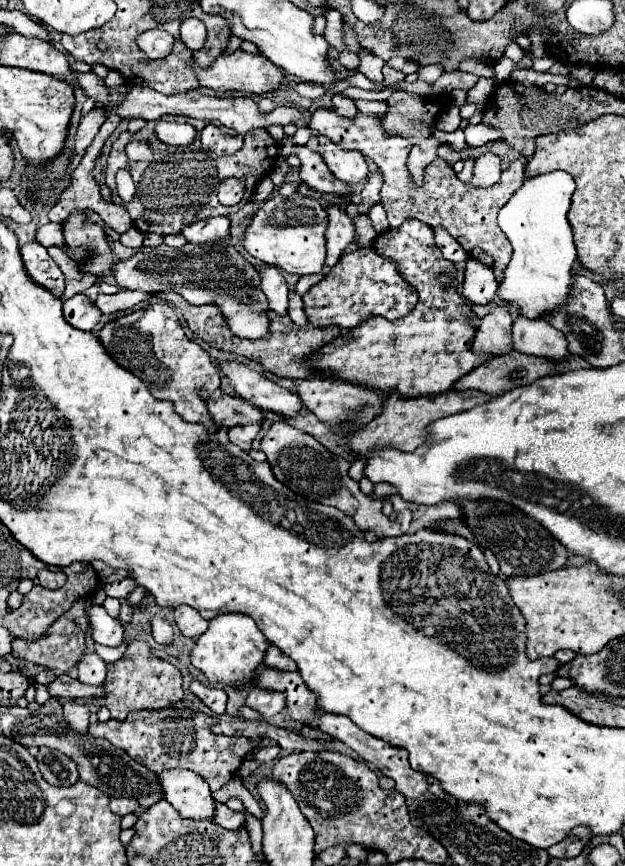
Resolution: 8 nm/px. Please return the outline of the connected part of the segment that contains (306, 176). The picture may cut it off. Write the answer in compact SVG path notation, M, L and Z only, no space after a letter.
M290 140L282 142L278 147L278 153L282 158L288 158L293 154L299 155L299 159L301 159L299 175L307 187L311 187L319 193L333 193L333 195L341 197L345 203L351 203L351 197L353 197L351 185L345 185L339 179L335 179L319 153L315 153L307 146L296 147Z

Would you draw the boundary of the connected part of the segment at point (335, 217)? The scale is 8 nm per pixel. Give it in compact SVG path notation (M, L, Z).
M327 205L325 209L329 217L329 225L325 231L327 261L325 261L325 271L321 275L311 275L313 281L321 281L333 269L341 253L355 241L355 227L353 227L353 221L347 217L347 213L335 205Z

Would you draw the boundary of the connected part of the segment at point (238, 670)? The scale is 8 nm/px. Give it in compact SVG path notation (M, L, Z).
M225 613L209 621L209 629L197 639L191 651L191 663L195 669L205 673L211 683L245 689L253 683L257 665L263 663L269 643L257 629L255 621L241 613Z

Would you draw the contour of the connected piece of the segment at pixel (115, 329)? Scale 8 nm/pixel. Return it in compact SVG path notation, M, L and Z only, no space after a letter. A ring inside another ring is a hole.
M153 303L145 309L119 317L101 329L99 339L117 365L147 383L155 399L171 401L175 405L175 411L185 421L203 423L205 427L209 427L209 431L217 431L217 425L211 421L207 405L197 395L197 389L219 389L221 373L215 367L211 355L201 349L195 341L189 341L185 337L171 305Z

